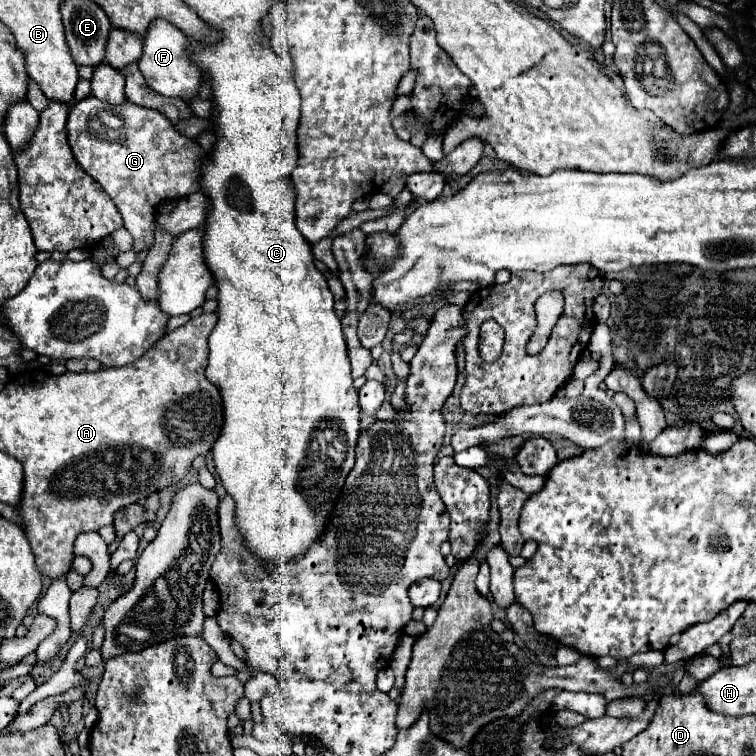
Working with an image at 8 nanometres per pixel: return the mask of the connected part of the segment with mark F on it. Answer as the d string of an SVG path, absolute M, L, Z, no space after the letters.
M156 18L150 22L144 34L144 46L142 46L142 56L138 58L138 68L146 80L146 84L154 90L160 92L162 96L172 96L172 98L184 98L190 100L196 96L196 90L200 86L202 74L198 68L194 68L186 56L186 48L190 40L170 22Z

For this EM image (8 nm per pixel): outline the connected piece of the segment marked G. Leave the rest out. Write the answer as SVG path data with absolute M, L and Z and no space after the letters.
M92 94L72 106L66 128L78 164L122 212L124 228L134 238L132 250L148 250L154 244L152 222L156 208L162 202L186 198L198 190L198 160L206 154L202 146L176 132L162 112L132 102L108 104Z

